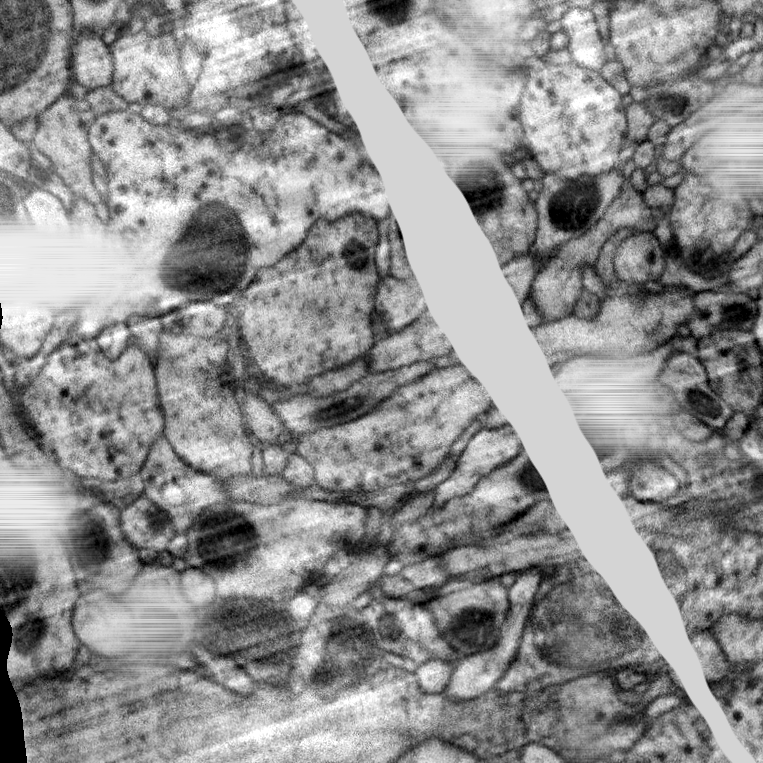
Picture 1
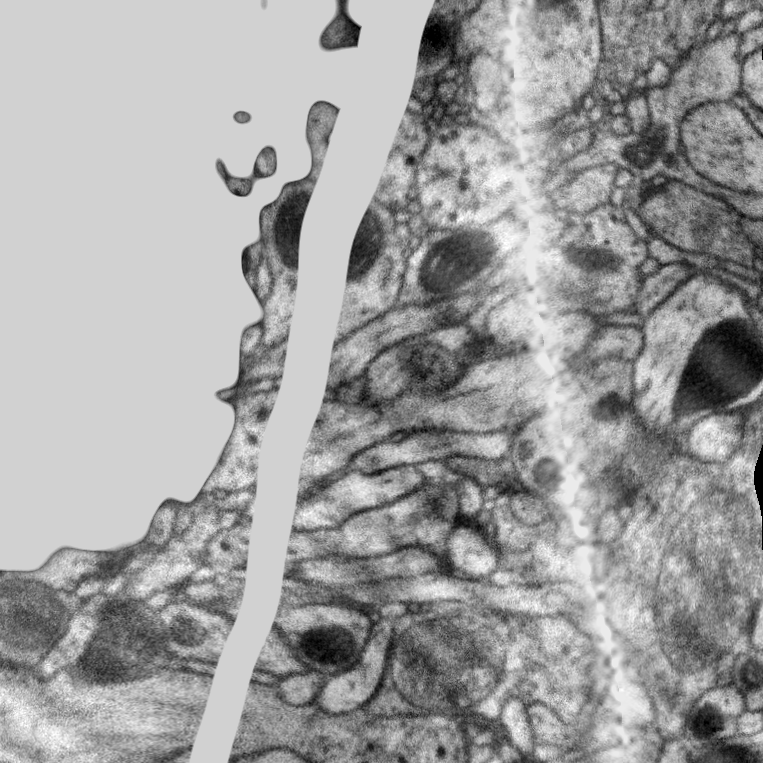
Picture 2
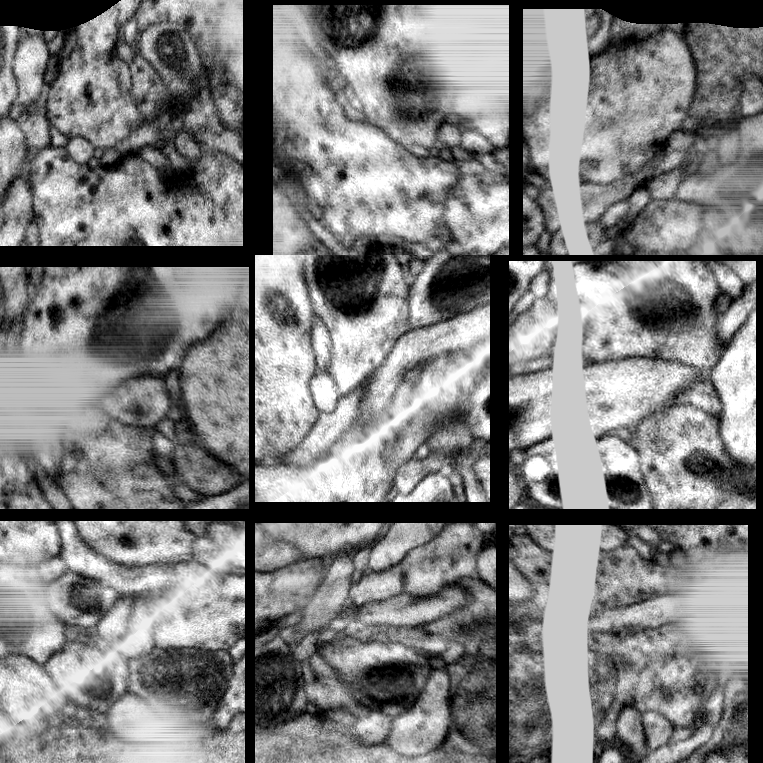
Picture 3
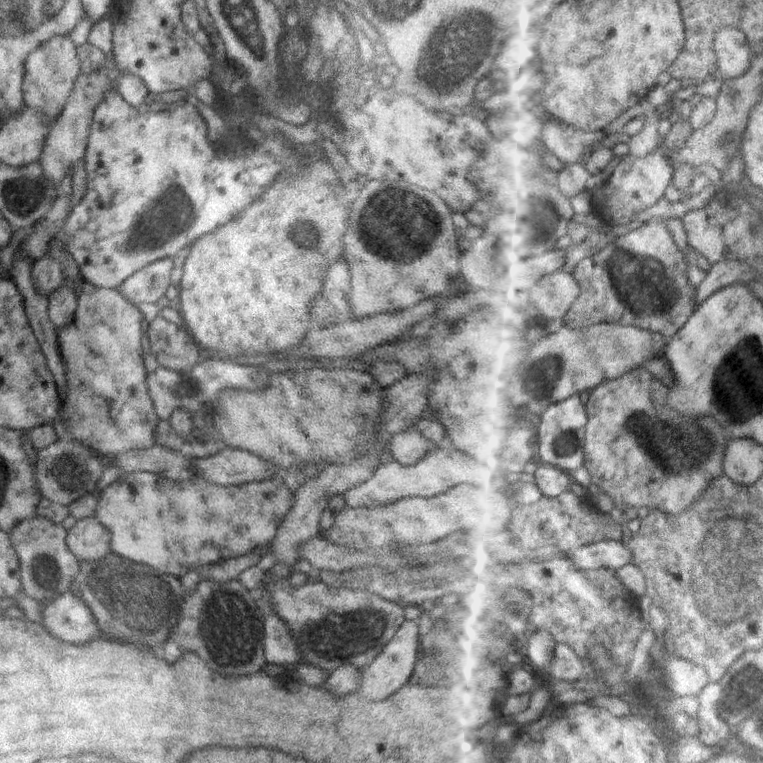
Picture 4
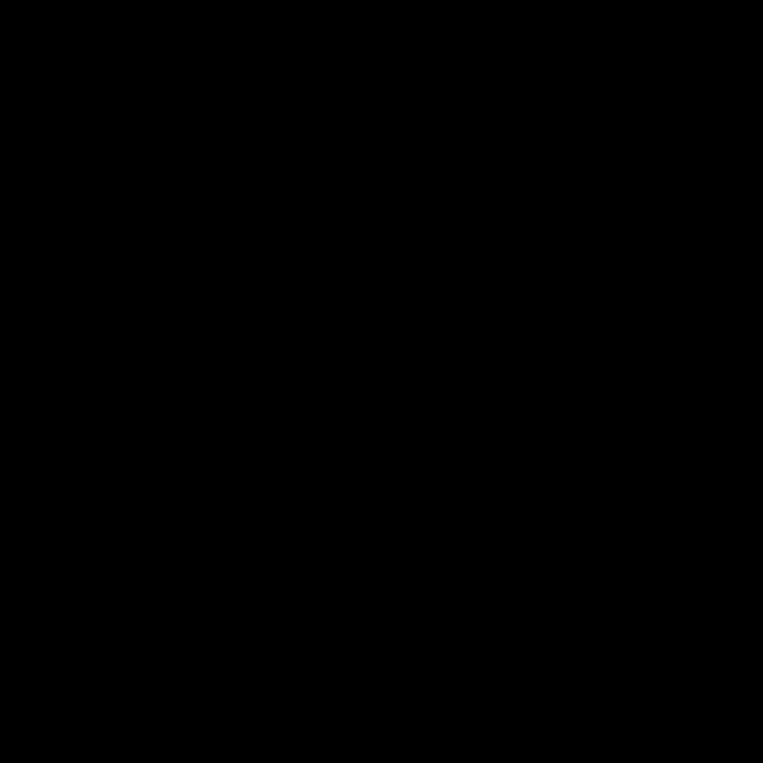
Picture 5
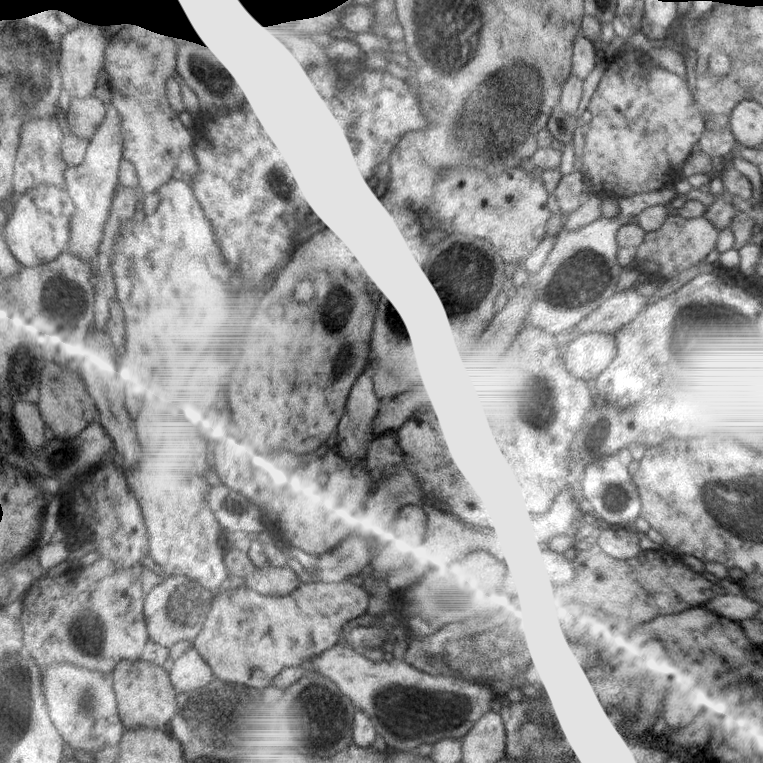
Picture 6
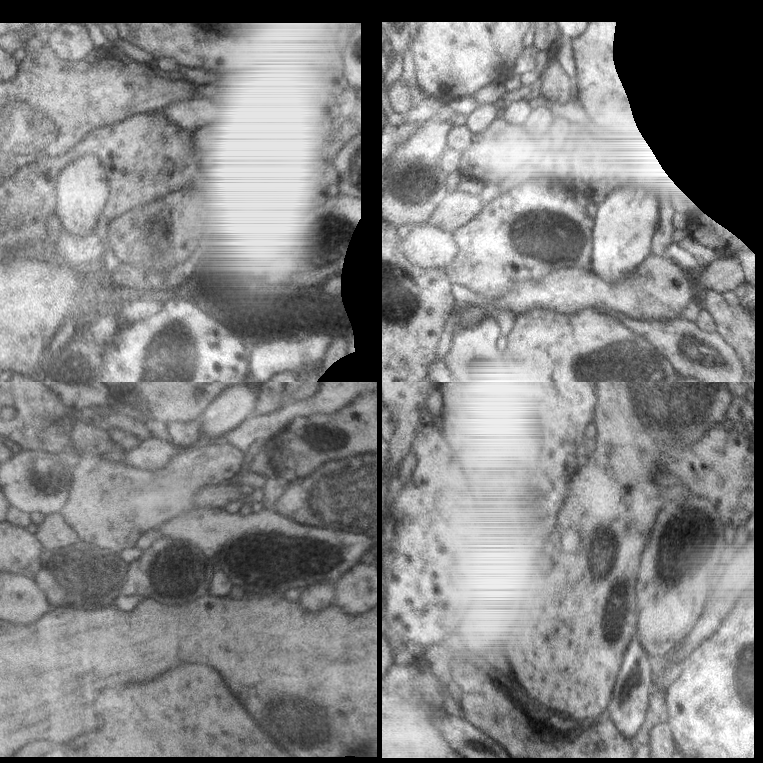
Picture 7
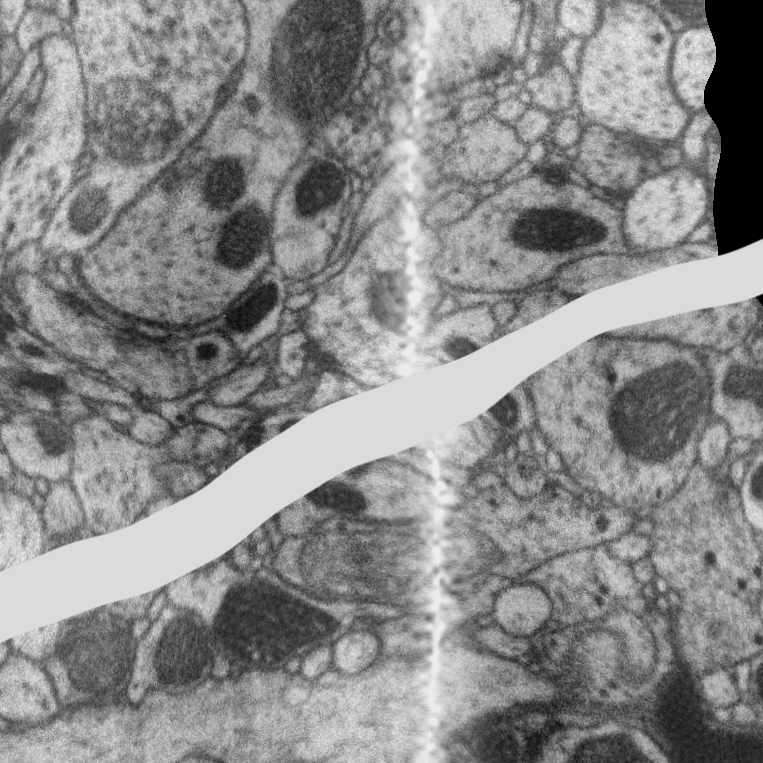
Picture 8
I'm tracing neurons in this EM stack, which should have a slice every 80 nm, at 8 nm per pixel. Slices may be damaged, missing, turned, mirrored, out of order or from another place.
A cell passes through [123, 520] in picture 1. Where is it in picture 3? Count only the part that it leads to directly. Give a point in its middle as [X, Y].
[80, 601]

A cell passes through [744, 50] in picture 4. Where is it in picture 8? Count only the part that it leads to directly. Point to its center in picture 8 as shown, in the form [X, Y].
[580, 10]

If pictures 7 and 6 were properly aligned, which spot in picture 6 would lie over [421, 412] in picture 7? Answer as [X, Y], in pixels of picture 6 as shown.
[167, 160]

